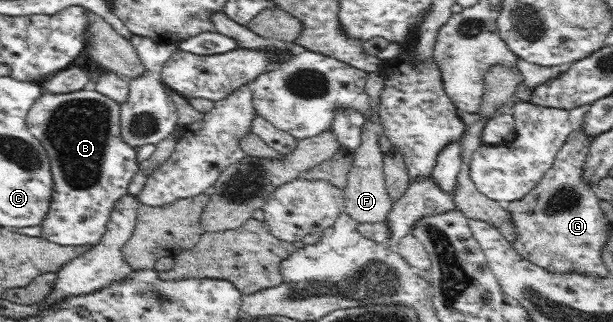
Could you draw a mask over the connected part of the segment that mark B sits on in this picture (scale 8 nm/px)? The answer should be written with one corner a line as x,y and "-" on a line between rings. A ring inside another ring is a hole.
91,86
68,93
43,92
26,119
30,133
45,146
53,171
53,198
41,222
42,237
61,246
95,246
107,230
112,208
128,192
129,183
140,170
135,148
120,137
120,104

